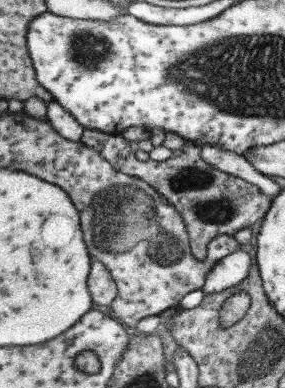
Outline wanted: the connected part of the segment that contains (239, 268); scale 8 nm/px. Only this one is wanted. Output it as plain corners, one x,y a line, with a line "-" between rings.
234,251
217,261
206,274
200,294
218,293
228,287
236,287
247,276
250,255
244,251

